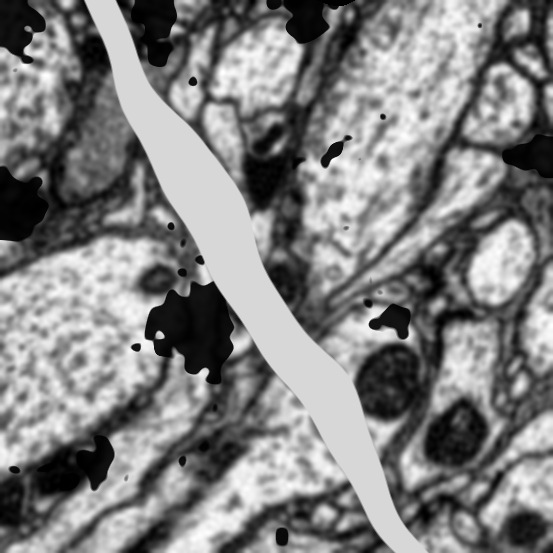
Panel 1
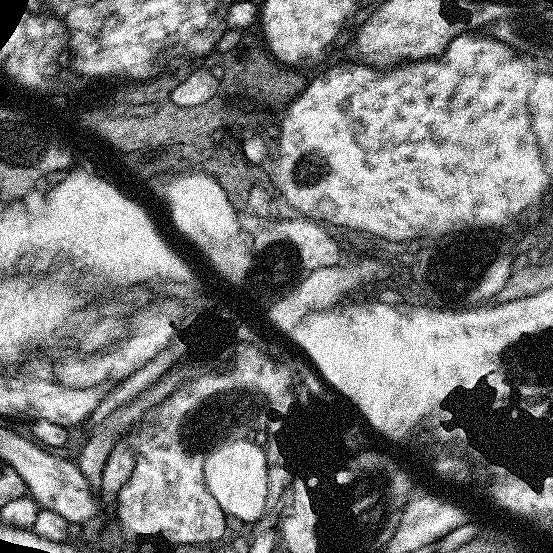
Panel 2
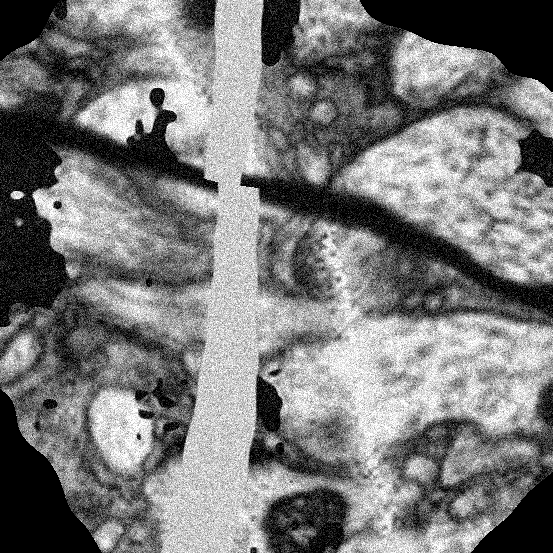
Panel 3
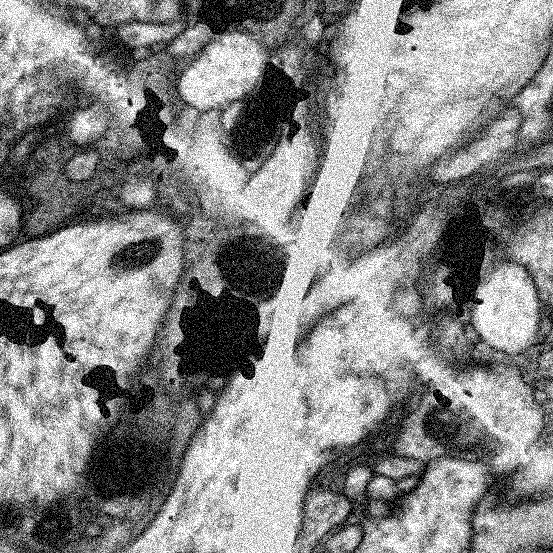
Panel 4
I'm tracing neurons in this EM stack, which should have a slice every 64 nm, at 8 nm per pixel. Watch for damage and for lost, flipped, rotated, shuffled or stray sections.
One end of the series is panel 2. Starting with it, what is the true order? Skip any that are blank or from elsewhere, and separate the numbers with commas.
2, 4, 3, 1

